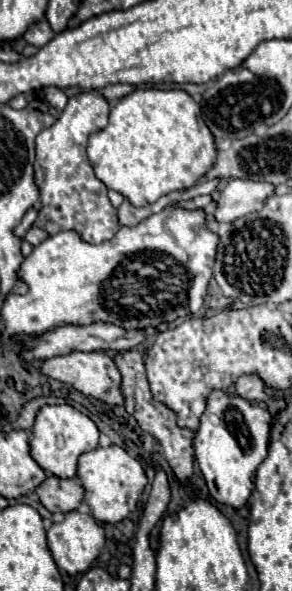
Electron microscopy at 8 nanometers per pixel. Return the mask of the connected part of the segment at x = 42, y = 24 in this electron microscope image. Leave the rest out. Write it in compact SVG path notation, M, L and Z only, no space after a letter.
M43 17L39 23L31 25L31 27L25 31L25 35L23 35L23 39L25 39L27 43L35 45L35 47L47 45L53 37L55 37L55 33L53 33L53 29L49 27L49 23L47 23L45 17Z

